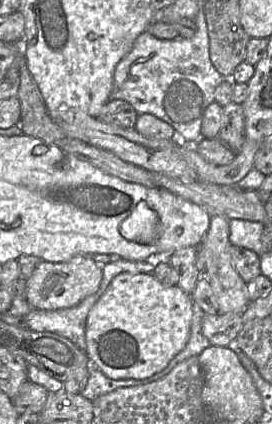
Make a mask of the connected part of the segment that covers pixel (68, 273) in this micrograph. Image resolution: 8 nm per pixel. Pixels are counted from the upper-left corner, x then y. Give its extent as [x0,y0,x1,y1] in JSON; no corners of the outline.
[25,254,103,310]

